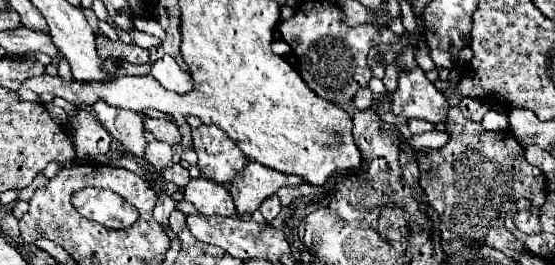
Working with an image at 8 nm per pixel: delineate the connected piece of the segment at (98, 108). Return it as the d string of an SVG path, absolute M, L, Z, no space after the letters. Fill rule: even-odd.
M98 101L92 107L92 111L116 141L120 141L138 161L144 161L144 149L148 145L148 141L144 139L144 125L142 125L144 115L110 107L104 101Z

